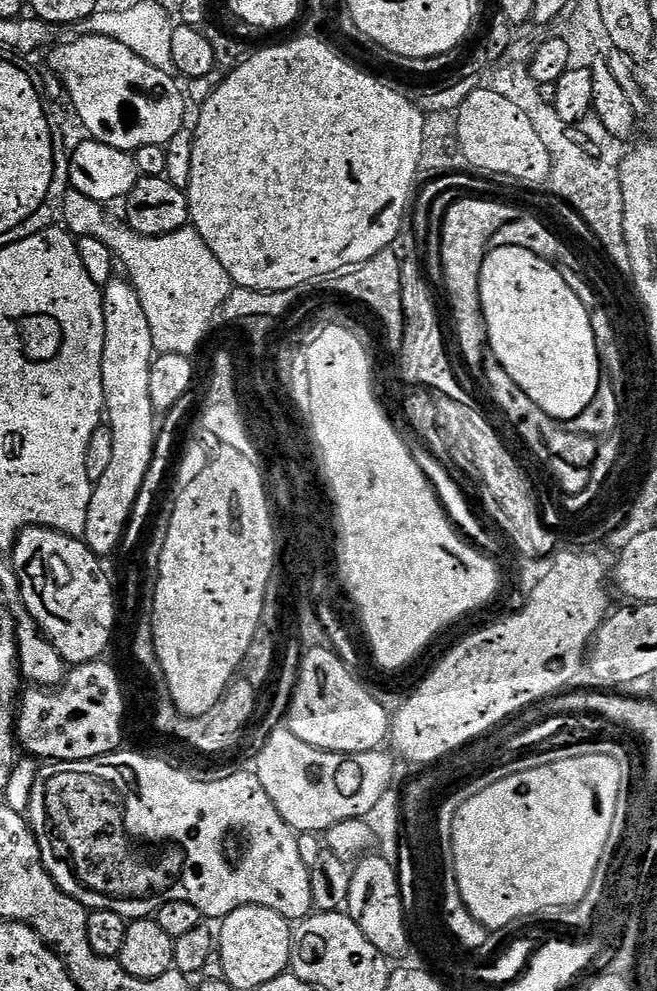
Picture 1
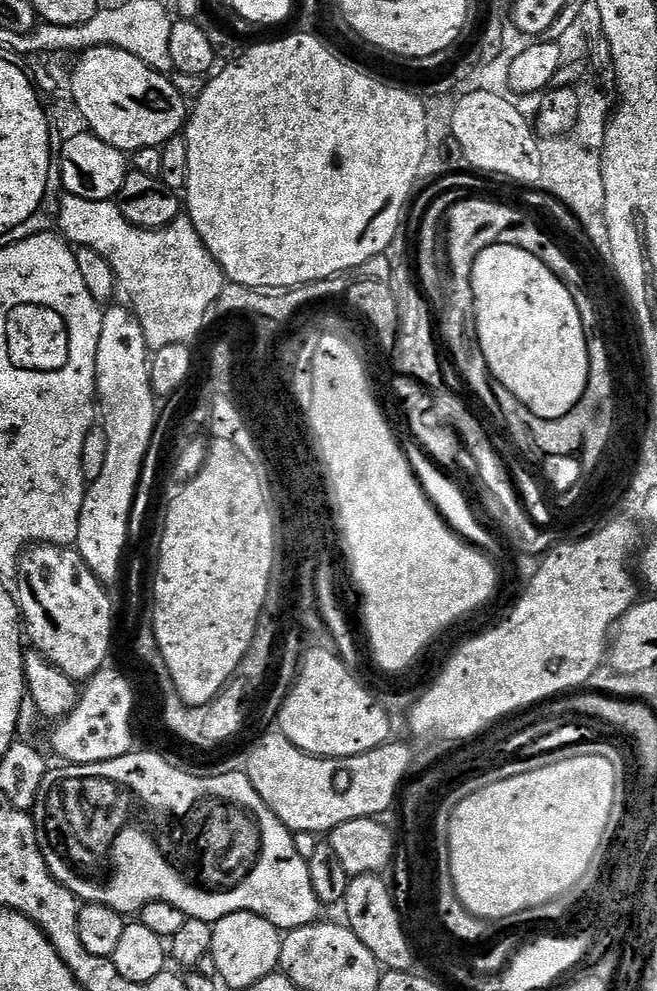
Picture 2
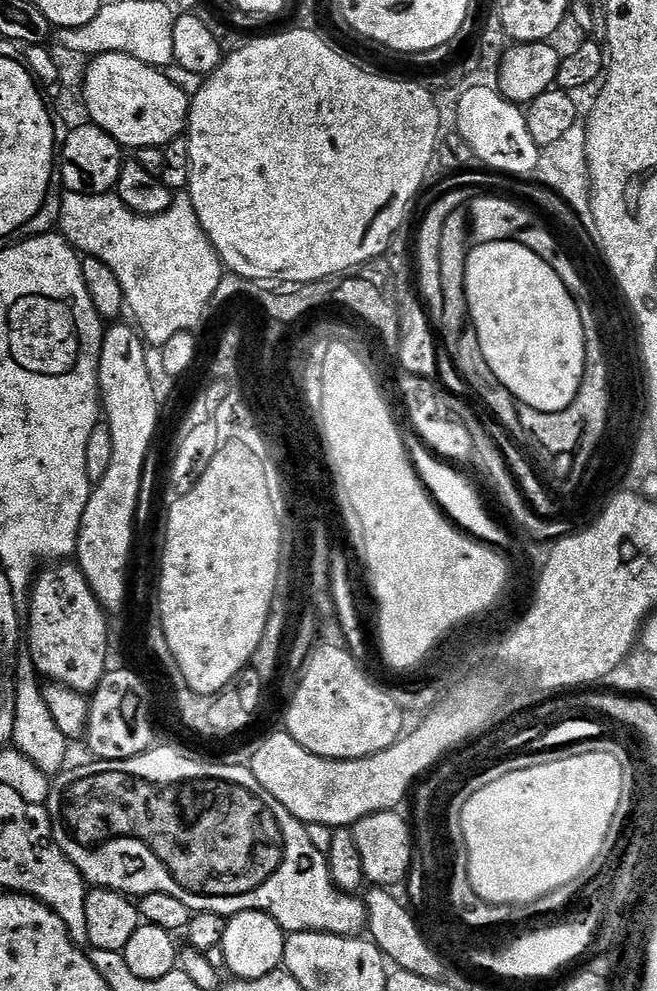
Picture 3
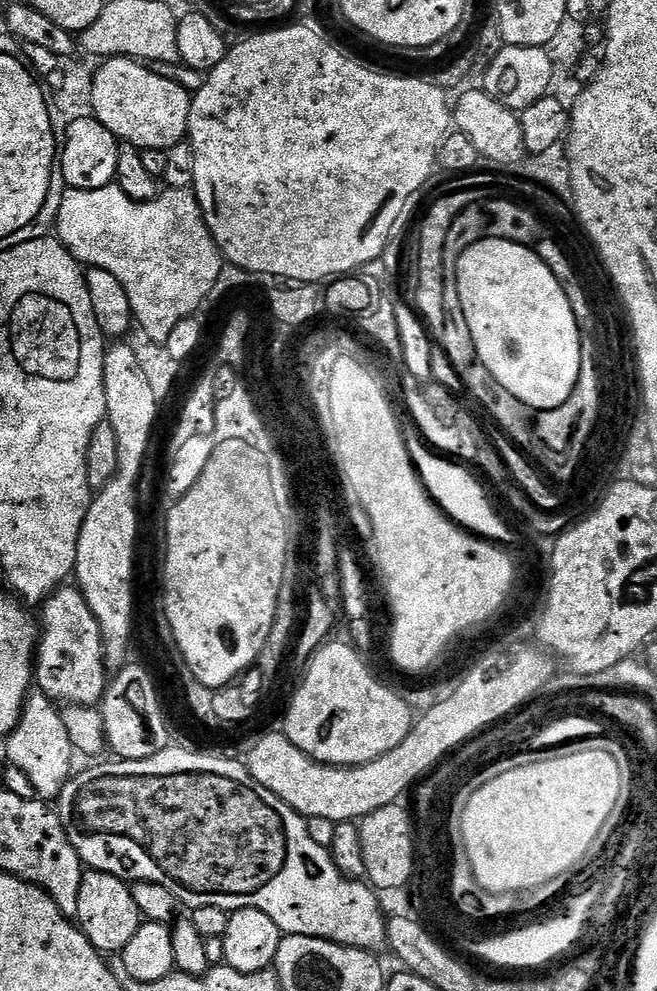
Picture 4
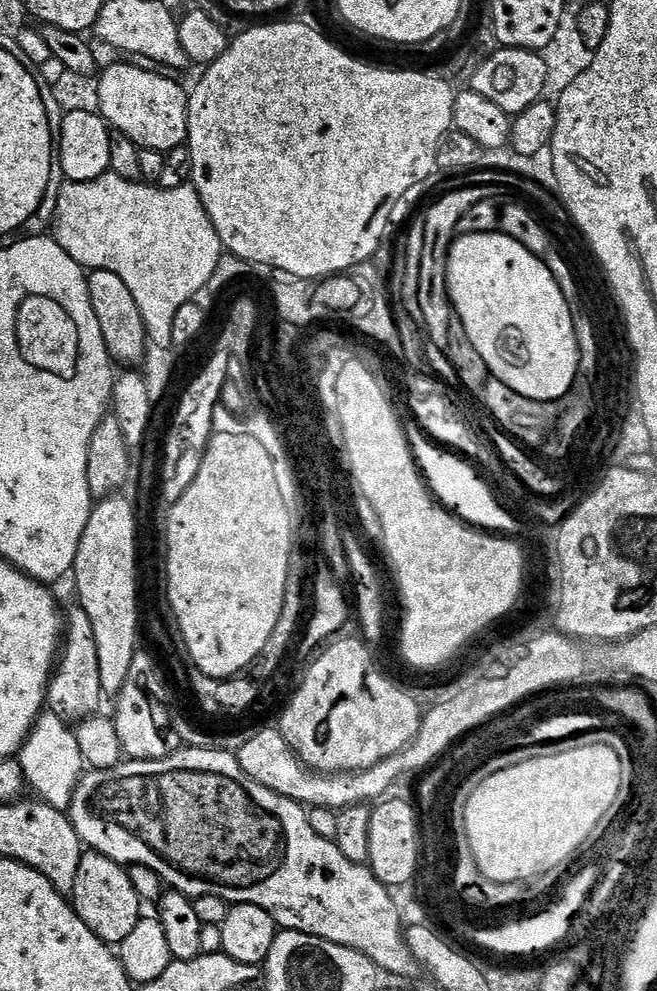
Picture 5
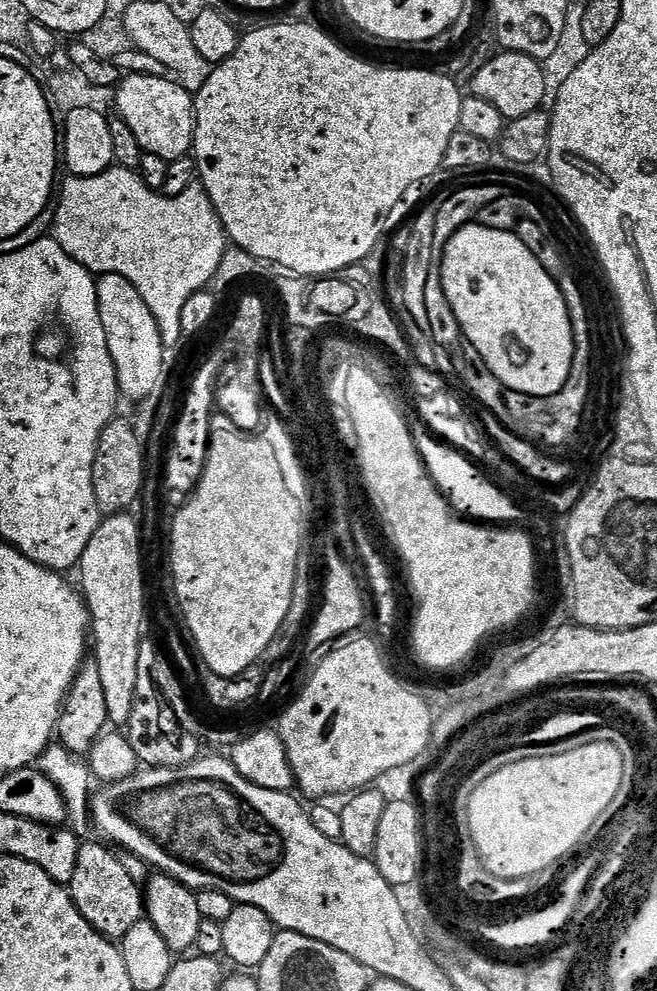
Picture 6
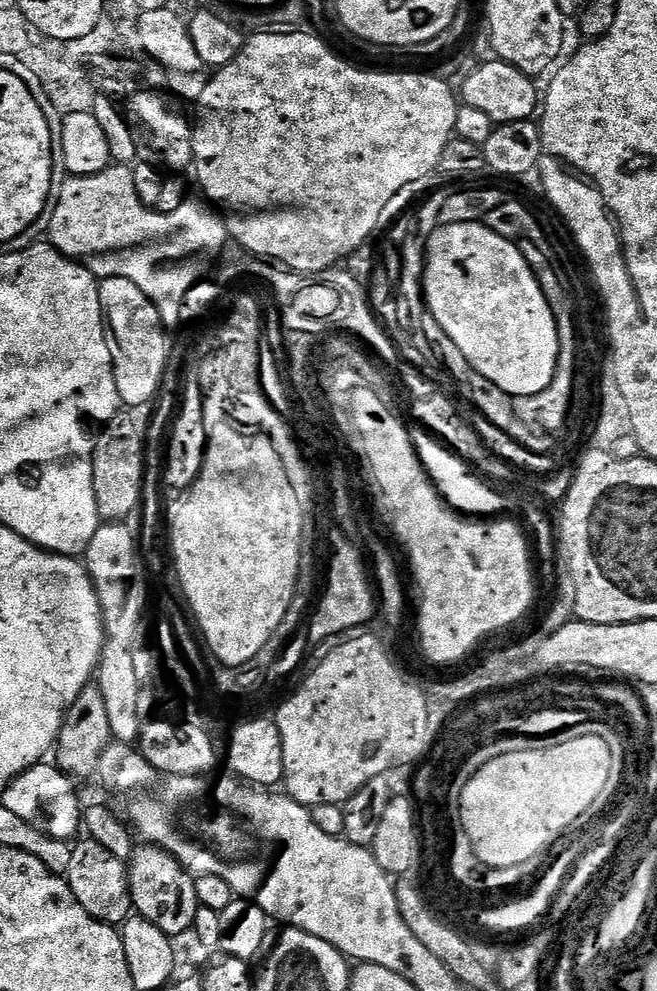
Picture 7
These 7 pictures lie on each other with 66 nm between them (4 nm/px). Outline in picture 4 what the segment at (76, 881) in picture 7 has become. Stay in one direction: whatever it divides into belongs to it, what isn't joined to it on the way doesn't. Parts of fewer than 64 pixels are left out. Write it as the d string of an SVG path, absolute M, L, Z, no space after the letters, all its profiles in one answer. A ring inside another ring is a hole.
M85 871L82 886L78 890L78 927L92 945L102 954L123 953L126 942L138 934L142 915L129 881L120 880L109 872Z

